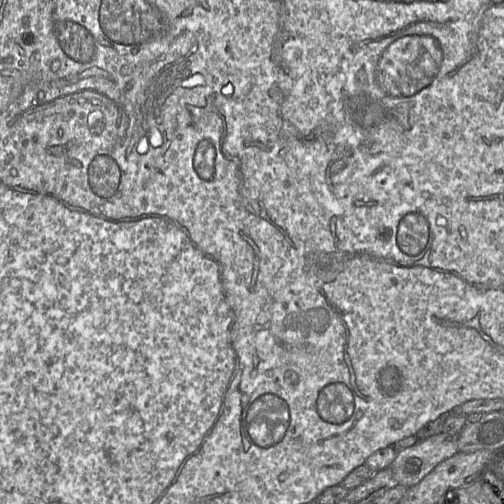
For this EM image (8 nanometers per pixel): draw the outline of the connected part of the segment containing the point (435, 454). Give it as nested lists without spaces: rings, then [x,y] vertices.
[[[442,432],[398,451],[389,468],[398,484],[412,487],[458,451],[458,435]]]

